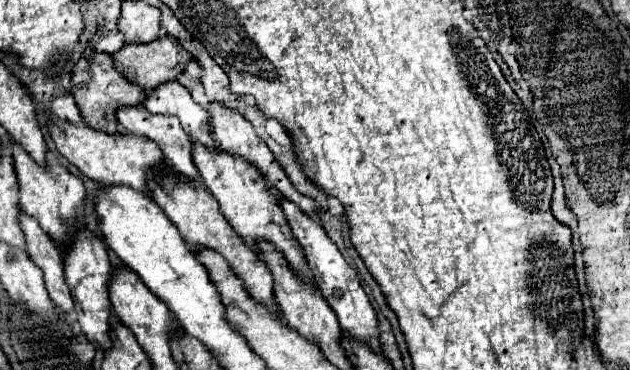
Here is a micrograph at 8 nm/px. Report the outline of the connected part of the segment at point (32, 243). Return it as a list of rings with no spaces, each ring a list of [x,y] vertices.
[[[21,215],[21,229],[27,241],[27,253],[31,261],[43,271],[45,285],[49,291],[51,301],[57,305],[59,311],[69,313],[75,309],[69,285],[63,273],[63,257],[59,255],[59,247],[51,237],[27,215]]]

